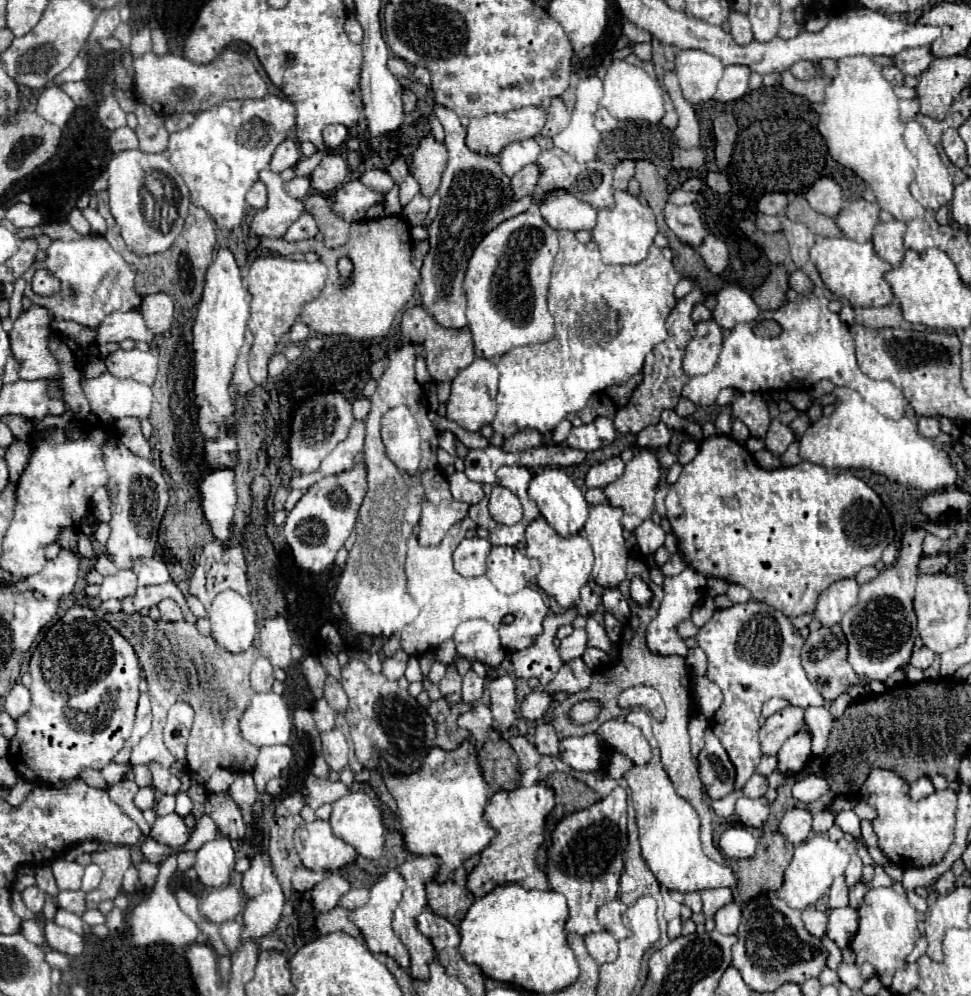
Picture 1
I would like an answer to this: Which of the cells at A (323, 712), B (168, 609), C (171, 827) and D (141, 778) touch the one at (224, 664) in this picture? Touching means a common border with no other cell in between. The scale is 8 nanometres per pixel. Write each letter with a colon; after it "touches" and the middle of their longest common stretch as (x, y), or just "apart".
A: apart
B: touches (171, 621)
C: apart
D: touches (140, 764)

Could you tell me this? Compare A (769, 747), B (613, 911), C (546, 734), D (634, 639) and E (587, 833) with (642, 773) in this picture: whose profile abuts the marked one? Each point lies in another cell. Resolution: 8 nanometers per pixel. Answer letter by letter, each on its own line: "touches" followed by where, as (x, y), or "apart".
A: apart
B: apart
C: apart
D: touches (682, 797)
E: touches (627, 792)

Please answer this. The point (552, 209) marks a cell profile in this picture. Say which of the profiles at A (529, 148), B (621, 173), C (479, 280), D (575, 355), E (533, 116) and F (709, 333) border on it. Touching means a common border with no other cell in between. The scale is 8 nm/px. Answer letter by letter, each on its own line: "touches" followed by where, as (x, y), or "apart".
A: apart
B: apart
C: touches (545, 219)
D: touches (566, 229)
E: apart
F: apart

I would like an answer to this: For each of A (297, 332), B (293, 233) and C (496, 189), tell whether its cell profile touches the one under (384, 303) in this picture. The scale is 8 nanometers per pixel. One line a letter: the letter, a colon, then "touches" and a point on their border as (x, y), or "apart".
A: touches (306, 324)
B: touches (296, 241)
C: touches (418, 282)

